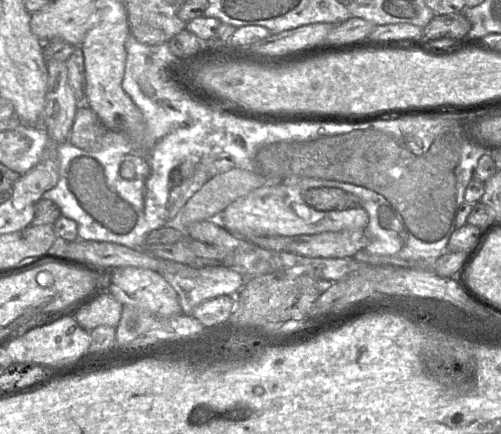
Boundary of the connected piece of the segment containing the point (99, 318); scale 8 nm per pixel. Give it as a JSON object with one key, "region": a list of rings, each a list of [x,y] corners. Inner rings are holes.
{"region":[[[110,293],[101,295],[82,308],[75,320],[84,329],[91,331],[102,325],[116,327],[122,314],[122,304]]]}

